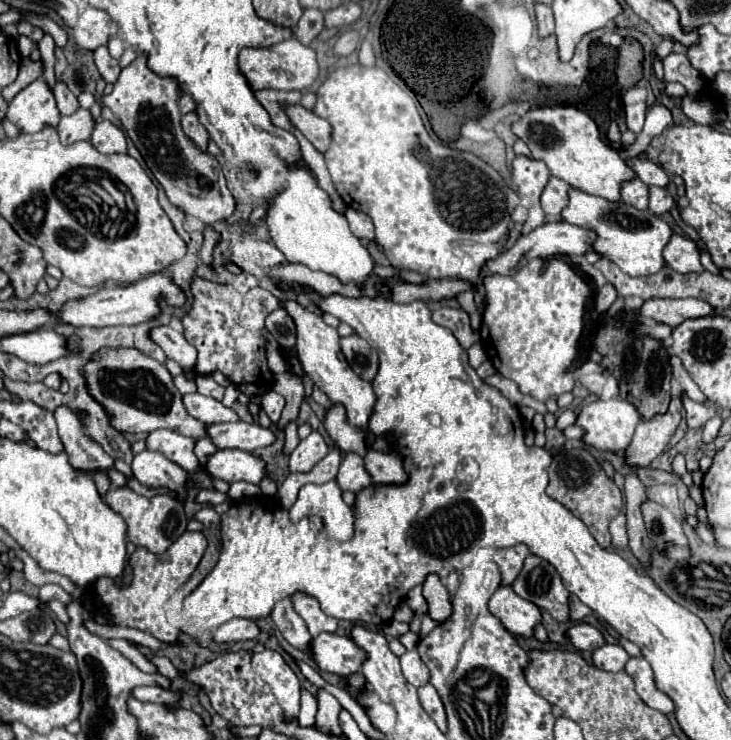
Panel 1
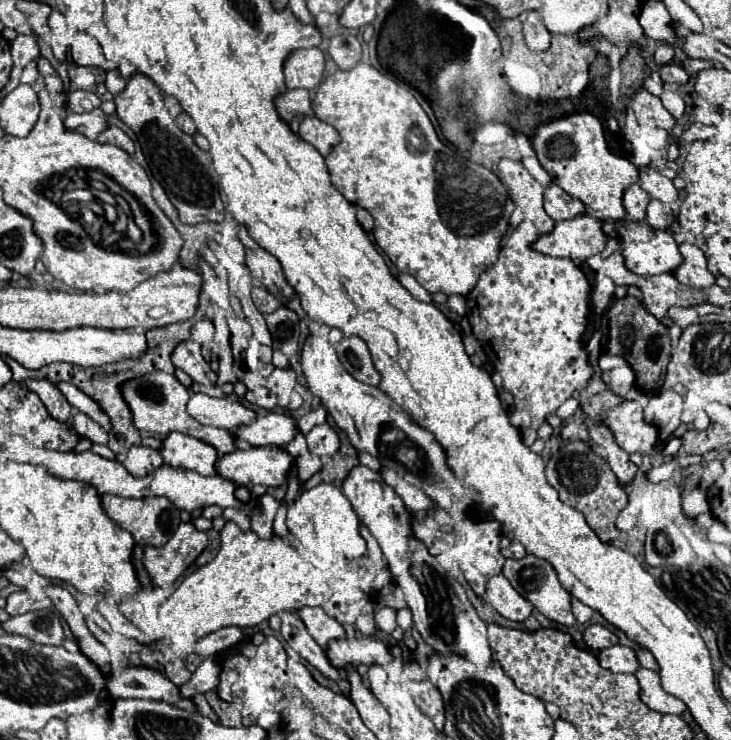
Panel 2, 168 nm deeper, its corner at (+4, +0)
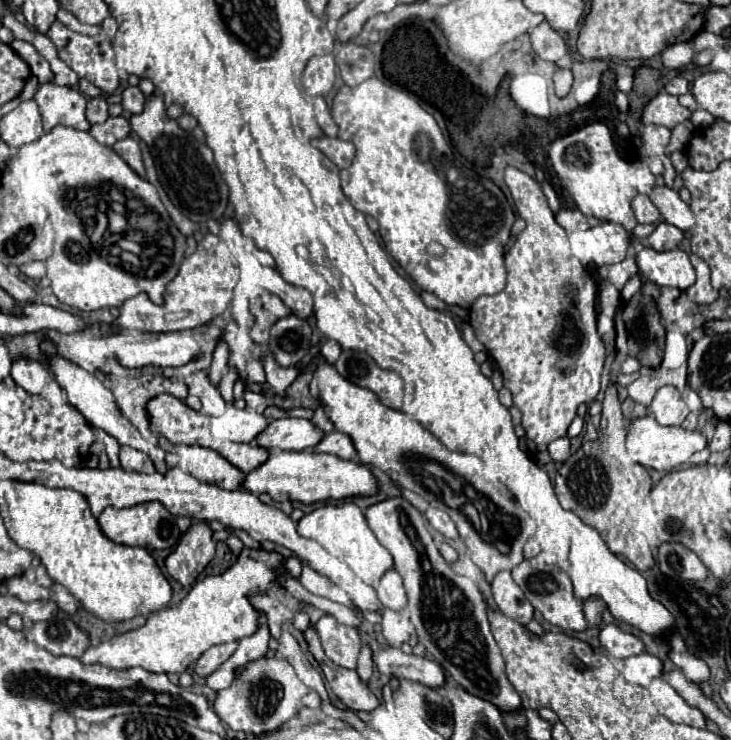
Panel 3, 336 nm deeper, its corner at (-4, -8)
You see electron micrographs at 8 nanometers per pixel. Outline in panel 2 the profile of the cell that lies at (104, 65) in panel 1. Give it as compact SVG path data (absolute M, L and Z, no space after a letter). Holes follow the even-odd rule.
M110 69L110 71L106 73L106 81L104 81L104 83L106 83L108 91L116 95L116 93L126 85L126 79L124 79L116 69Z

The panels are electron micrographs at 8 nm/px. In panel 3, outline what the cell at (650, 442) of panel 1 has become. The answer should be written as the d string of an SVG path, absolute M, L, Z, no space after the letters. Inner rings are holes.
M664 385L656 391L654 401L650 403L650 411L660 425L682 425L690 413L680 391L672 385Z

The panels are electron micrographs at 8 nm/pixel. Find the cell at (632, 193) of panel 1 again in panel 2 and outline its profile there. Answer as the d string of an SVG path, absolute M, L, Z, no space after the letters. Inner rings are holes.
M632 183L626 191L624 191L624 209L626 209L626 217L642 221L646 215L646 205L648 205L650 197L648 193L638 185Z

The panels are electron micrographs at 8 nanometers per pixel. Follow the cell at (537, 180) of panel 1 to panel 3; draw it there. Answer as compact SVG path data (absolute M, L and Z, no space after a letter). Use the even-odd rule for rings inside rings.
M506 167L506 185L514 199L518 215L526 221L526 229L516 237L506 253L508 281L504 291L484 295L470 307L470 325L480 343L498 363L504 387L510 389L514 405L522 413L526 437L536 445L566 437L570 423L582 403L592 403L600 391L600 373L604 365L604 343L596 331L596 283L576 259L570 257L566 231L556 223L540 185L514 167Z

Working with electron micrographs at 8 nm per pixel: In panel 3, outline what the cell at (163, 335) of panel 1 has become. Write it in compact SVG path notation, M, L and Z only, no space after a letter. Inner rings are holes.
M210 385L210 387L208 387L206 391L202 391L198 397L200 397L200 401L202 401L202 413L212 415L212 417L218 417L218 415L222 415L222 413L226 411L226 403L224 403L220 391L218 391L214 385Z

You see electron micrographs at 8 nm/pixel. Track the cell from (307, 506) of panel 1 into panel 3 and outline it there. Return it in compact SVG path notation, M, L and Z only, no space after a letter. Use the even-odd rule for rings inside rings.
M344 501L338 505L324 505L304 515L298 521L298 533L306 539L318 541L330 555L344 561L366 585L376 585L376 581L394 565L392 555L378 543L376 535L366 523L364 513L352 501Z

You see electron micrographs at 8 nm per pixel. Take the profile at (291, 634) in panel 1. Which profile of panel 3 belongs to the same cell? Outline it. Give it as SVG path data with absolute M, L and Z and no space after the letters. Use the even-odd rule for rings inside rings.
M306 629L304 637L308 641L310 653L318 661L318 665L324 671L326 681L330 683L336 697L352 711L374 711L380 705L380 699L368 689L368 685L358 677L356 671L342 669L340 665L334 665L322 651L318 633L314 629Z

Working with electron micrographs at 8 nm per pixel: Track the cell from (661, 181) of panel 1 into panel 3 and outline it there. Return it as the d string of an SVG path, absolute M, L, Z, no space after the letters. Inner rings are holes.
M654 187L650 201L658 207L662 213L662 219L680 231L690 231L696 225L696 217L692 209L678 197L678 193L670 187Z

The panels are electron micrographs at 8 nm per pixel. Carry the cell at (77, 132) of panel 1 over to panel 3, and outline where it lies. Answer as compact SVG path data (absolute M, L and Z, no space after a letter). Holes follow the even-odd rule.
M108 117L106 123L92 125L90 135L92 135L98 143L112 147L116 141L126 139L126 137L130 135L130 131L132 131L130 121L126 121L124 117Z

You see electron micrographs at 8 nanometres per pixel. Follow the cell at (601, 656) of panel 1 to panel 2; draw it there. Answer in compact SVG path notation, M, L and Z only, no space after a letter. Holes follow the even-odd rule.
M616 643L606 649L598 651L598 661L604 669L612 673L634 673L638 667L638 661L634 657L634 651Z

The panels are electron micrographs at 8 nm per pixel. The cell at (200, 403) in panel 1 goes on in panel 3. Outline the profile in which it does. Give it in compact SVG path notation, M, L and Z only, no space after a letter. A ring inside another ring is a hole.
M228 407L222 417L214 417L210 423L210 431L218 439L252 443L264 429L268 427L268 419L260 413L250 413L238 407Z

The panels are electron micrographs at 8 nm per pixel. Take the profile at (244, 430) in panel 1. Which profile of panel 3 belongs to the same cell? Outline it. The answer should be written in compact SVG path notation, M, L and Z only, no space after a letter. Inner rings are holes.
M276 419L272 421L258 437L256 443L264 449L286 449L286 451L304 451L318 445L324 437L324 431L318 429L310 419Z

